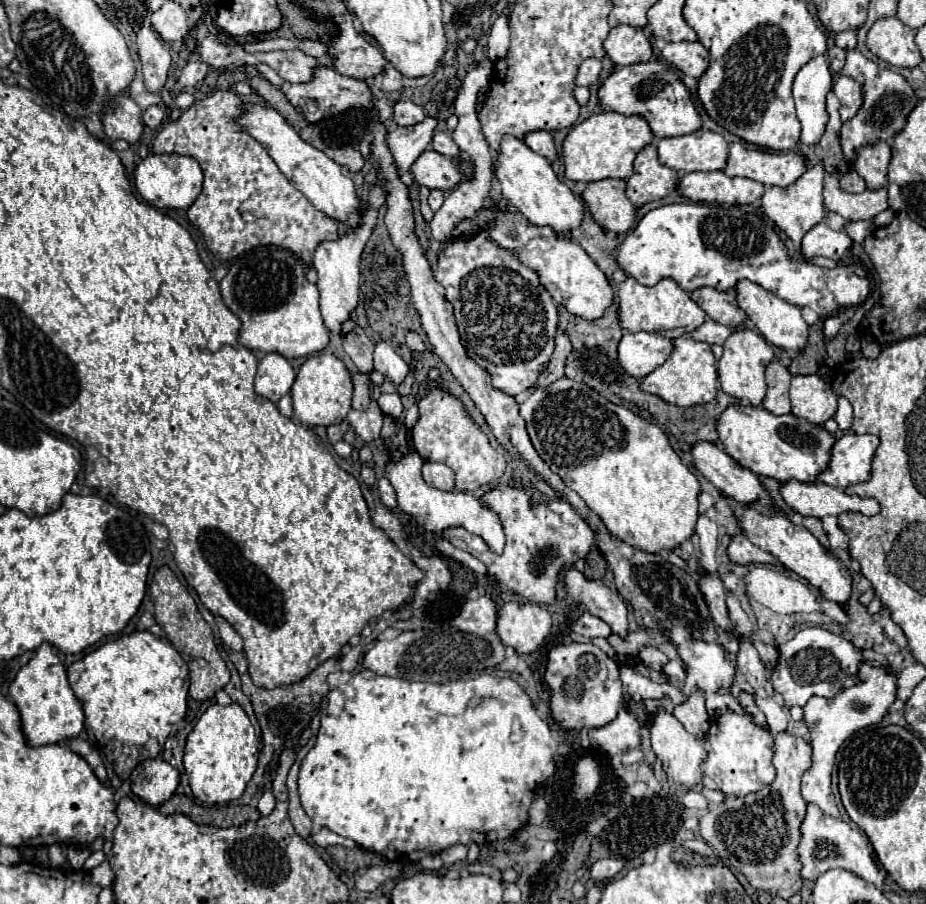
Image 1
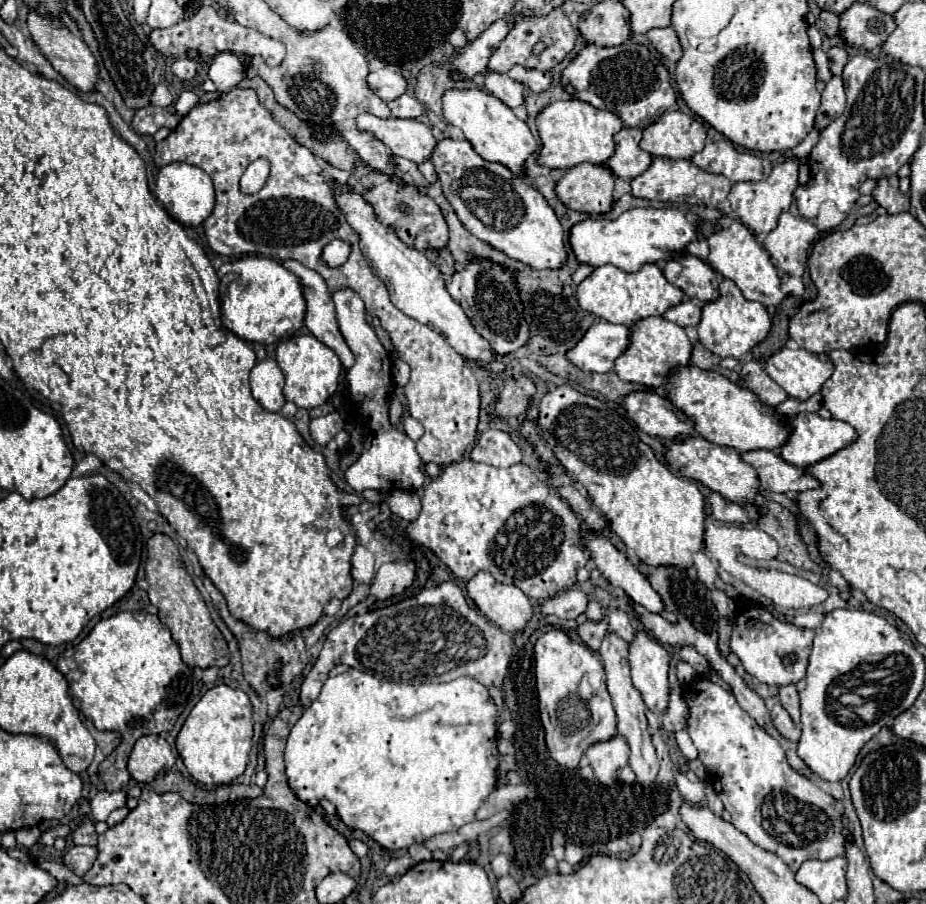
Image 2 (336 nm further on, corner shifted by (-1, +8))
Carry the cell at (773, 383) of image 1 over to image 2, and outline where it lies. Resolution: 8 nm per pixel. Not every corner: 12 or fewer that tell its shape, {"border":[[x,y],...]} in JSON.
{"border":[[756,360],[742,364],[738,384],[772,408],[788,394]]}

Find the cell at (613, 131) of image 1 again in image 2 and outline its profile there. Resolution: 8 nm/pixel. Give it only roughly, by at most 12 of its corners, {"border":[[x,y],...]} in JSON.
{"border":[[582,100],[542,108],[538,164],[606,164],[622,120]]}

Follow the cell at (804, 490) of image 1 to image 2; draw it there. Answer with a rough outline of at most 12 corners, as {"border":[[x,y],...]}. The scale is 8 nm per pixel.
{"border":[[776,450],[740,454],[770,492],[818,488],[818,480],[776,456]]}

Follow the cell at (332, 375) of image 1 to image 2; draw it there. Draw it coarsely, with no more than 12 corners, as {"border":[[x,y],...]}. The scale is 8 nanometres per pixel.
{"border":[[312,334],[276,346],[284,398],[322,406],[338,388],[342,364]]}

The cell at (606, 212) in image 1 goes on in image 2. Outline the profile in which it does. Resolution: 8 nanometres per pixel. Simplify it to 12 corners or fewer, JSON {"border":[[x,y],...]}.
{"border":[[578,164],[556,182],[558,200],[576,212],[612,208],[616,176]]}

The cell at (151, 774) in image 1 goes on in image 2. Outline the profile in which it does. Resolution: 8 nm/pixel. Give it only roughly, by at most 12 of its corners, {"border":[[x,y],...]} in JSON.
{"border":[[142,736],[130,752],[128,772],[150,784],[174,766],[162,736]]}

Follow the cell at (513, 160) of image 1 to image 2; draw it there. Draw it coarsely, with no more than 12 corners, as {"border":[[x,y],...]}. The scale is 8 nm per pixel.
{"border":[[450,88],[442,114],[486,160],[518,176],[538,148],[494,94]]}

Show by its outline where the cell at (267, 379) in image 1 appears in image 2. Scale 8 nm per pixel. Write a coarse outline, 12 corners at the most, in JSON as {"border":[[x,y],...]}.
{"border":[[276,360],[250,372],[252,396],[268,412],[284,406],[284,374]]}

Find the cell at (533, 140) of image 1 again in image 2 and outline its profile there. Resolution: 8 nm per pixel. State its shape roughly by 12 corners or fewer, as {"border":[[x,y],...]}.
{"border":[[486,68],[486,90],[506,106],[524,104],[524,84]]}

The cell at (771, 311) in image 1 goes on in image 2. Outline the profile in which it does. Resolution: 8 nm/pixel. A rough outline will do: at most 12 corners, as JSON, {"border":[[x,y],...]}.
{"border":[[722,214],[708,236],[710,266],[764,306],[780,276],[740,220]]}

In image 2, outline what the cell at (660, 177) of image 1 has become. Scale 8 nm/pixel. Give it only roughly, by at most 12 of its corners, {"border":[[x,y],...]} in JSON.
{"border":[[640,128],[614,134],[616,150],[608,168],[632,180],[650,166],[652,156],[638,146]]}

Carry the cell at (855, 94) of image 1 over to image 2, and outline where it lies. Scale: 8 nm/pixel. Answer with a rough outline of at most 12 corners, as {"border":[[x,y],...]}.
{"border":[[832,76],[822,92],[816,128],[824,130],[846,108],[840,76]]}

